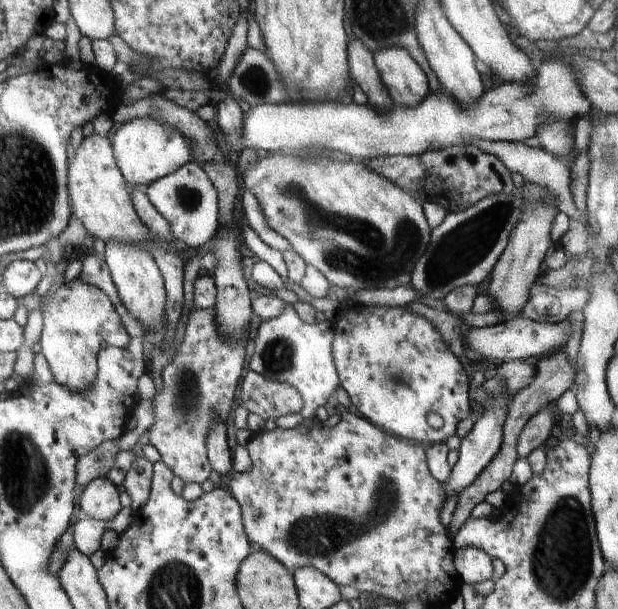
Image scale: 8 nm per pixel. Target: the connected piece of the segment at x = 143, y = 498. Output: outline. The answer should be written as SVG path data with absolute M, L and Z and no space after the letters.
M139 457L131 468L124 486L133 498L132 508L142 510L151 499L154 483L154 463L147 457Z

